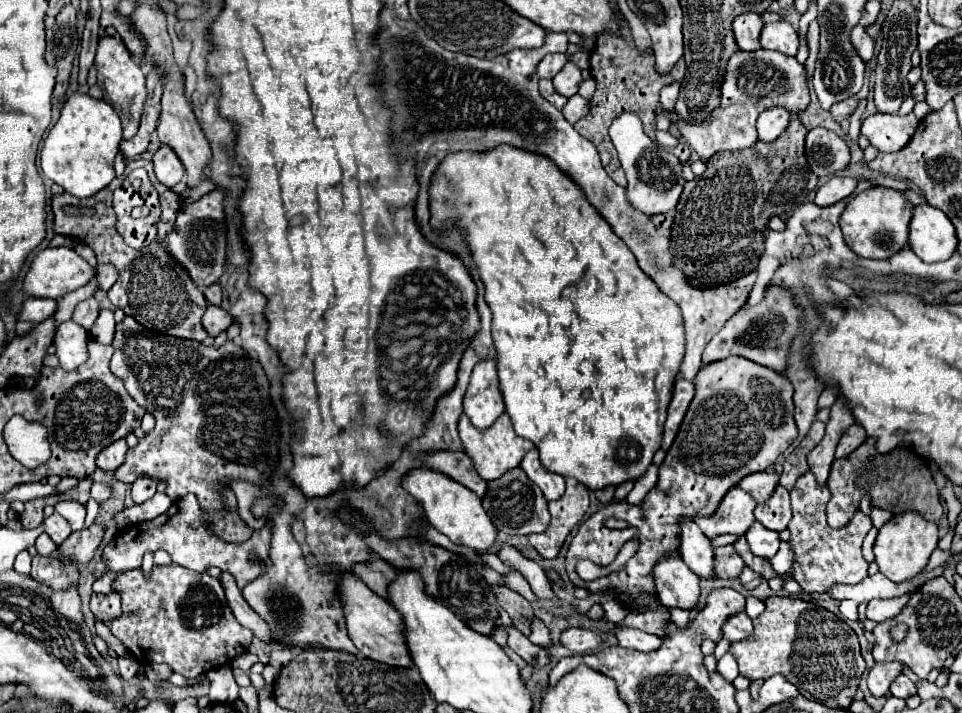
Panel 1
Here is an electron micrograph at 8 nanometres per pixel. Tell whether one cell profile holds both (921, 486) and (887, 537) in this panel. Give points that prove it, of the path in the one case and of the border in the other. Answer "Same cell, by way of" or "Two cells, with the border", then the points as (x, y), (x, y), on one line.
Two cells, with the border (893, 514), (900, 514), (904, 513), (904, 511), (914, 510), (918, 511), (920, 515), (923, 515), (924, 519), (927, 519), (928, 521), (937, 522)

